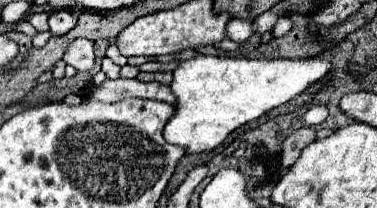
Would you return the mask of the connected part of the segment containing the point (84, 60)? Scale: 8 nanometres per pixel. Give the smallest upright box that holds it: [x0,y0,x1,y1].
[63,38,95,72]

